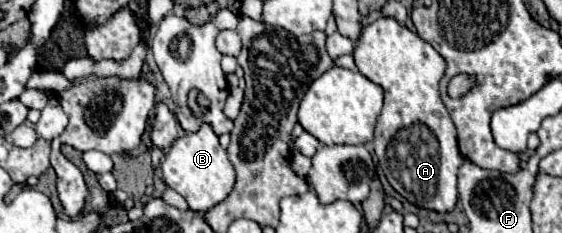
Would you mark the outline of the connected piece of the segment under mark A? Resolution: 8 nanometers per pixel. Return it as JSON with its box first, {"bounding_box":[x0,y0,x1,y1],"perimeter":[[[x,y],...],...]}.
{"bounding_box":[353,18,465,214],"perimeter":[[[377,18],[373,24],[363,26],[359,46],[353,52],[355,64],[359,72],[369,78],[371,82],[379,84],[385,90],[385,106],[375,126],[375,154],[379,158],[379,166],[383,174],[387,176],[389,184],[411,204],[435,210],[441,214],[449,214],[455,210],[459,192],[457,192],[457,172],[463,166],[465,158],[461,156],[457,148],[457,136],[453,120],[441,102],[439,96],[439,80],[443,78],[447,70],[447,62],[441,58],[441,54],[421,40],[415,32],[407,30],[393,18]]]}

